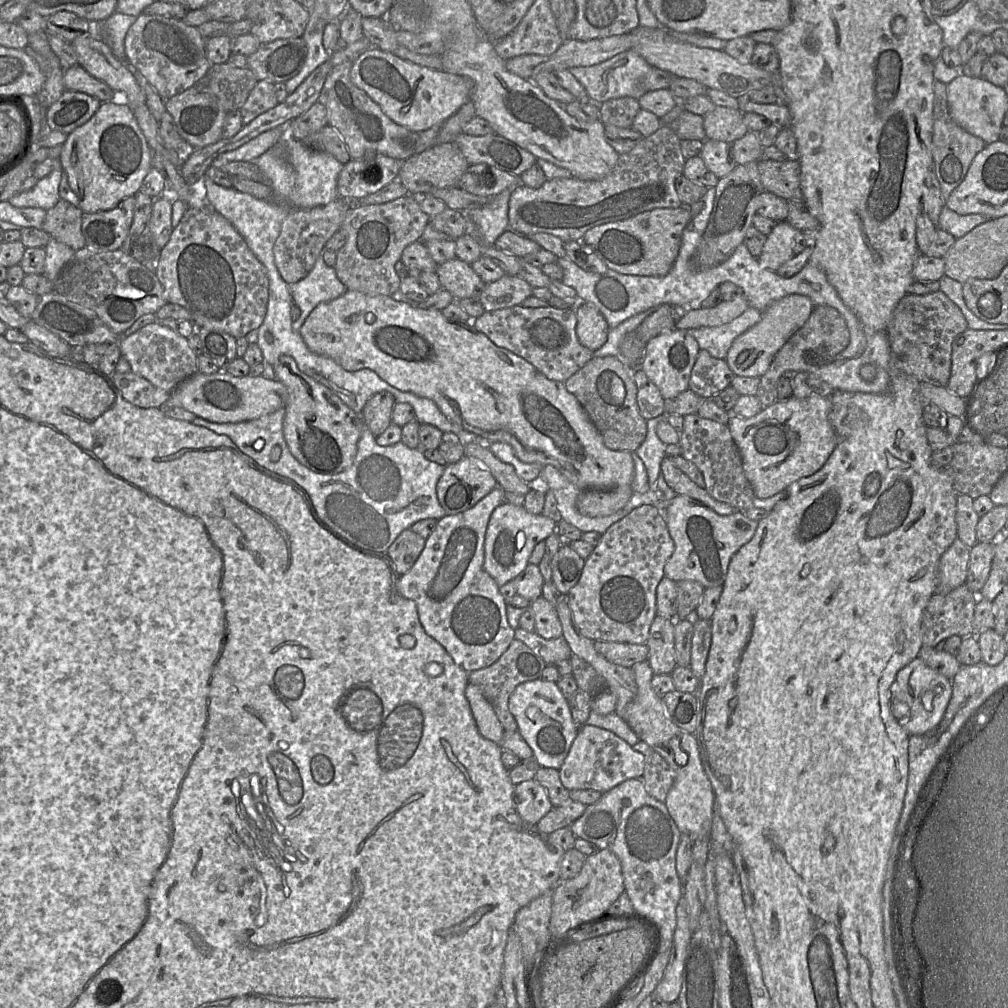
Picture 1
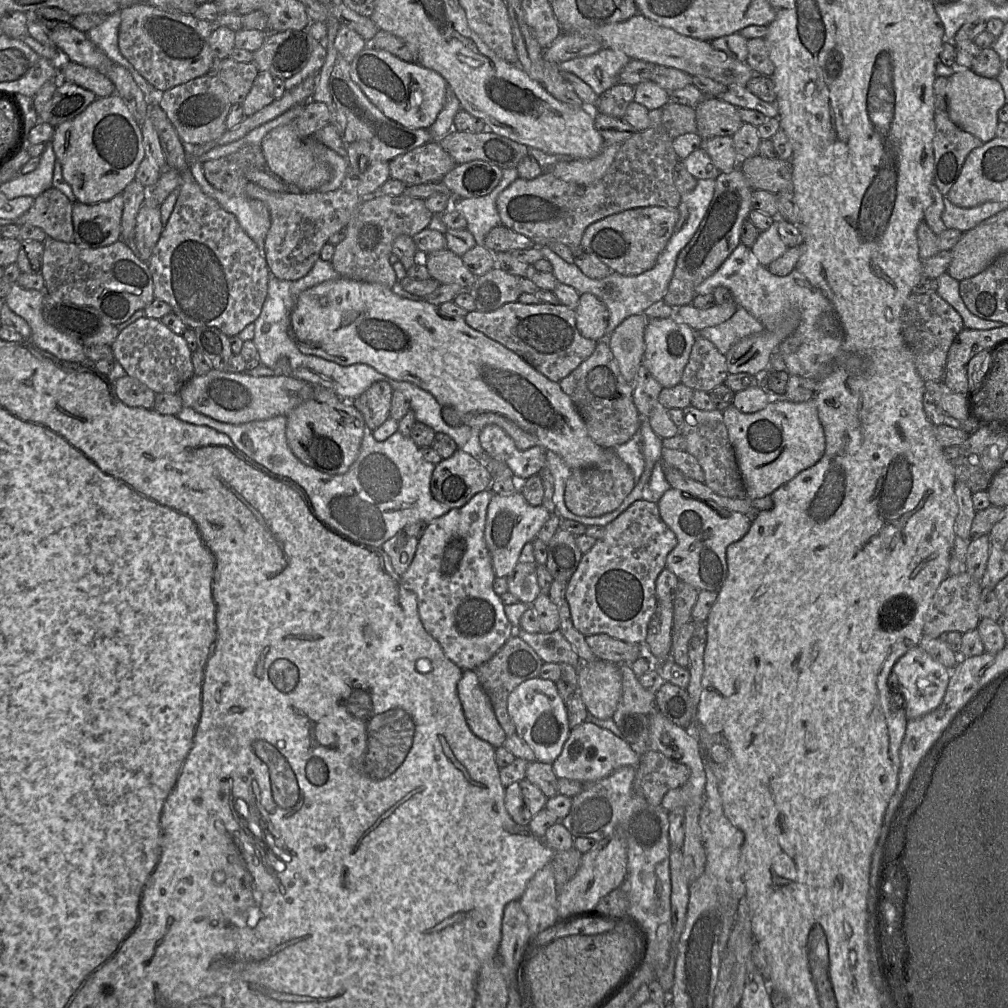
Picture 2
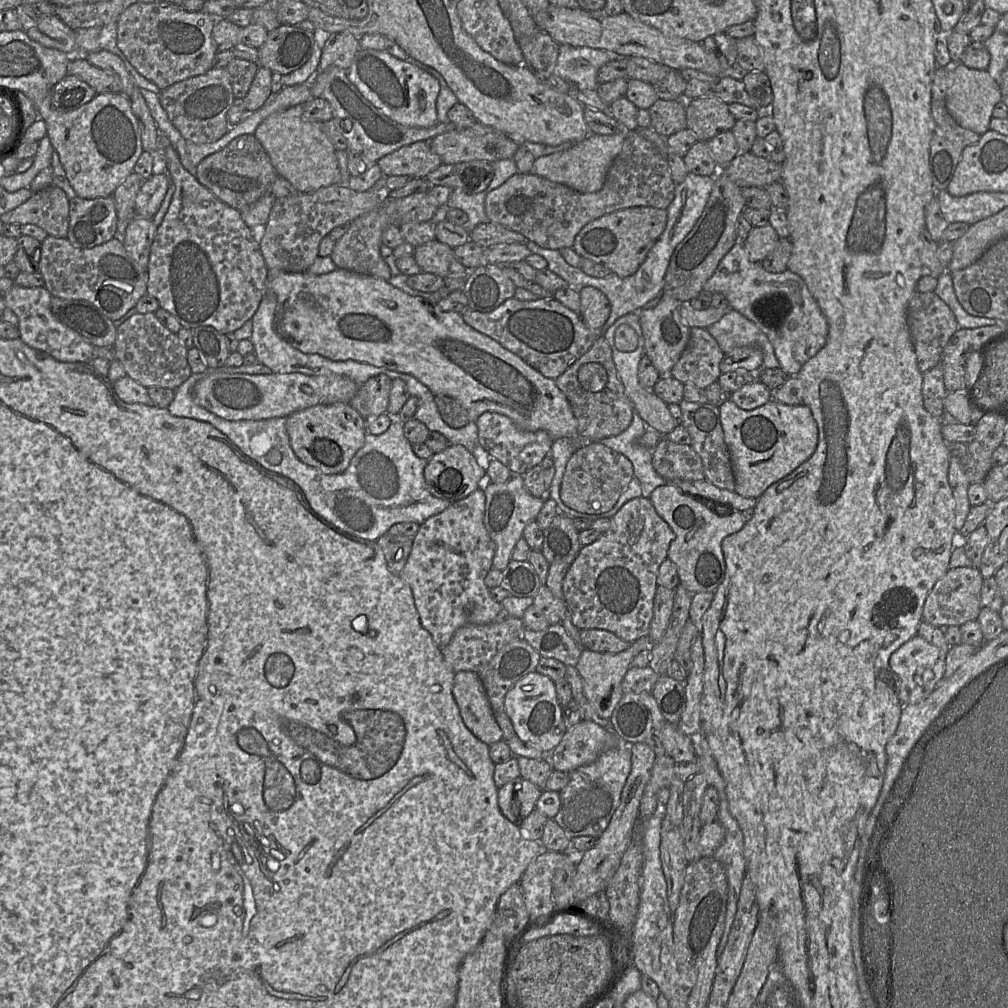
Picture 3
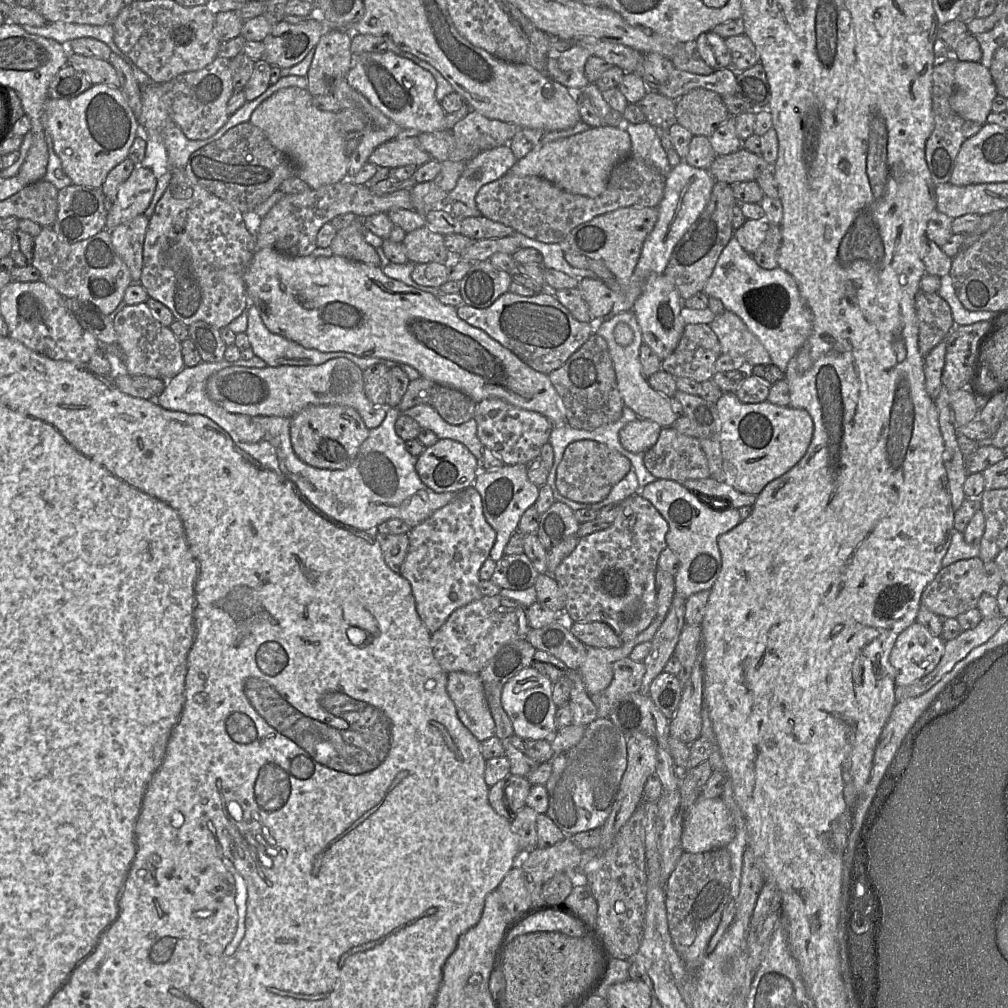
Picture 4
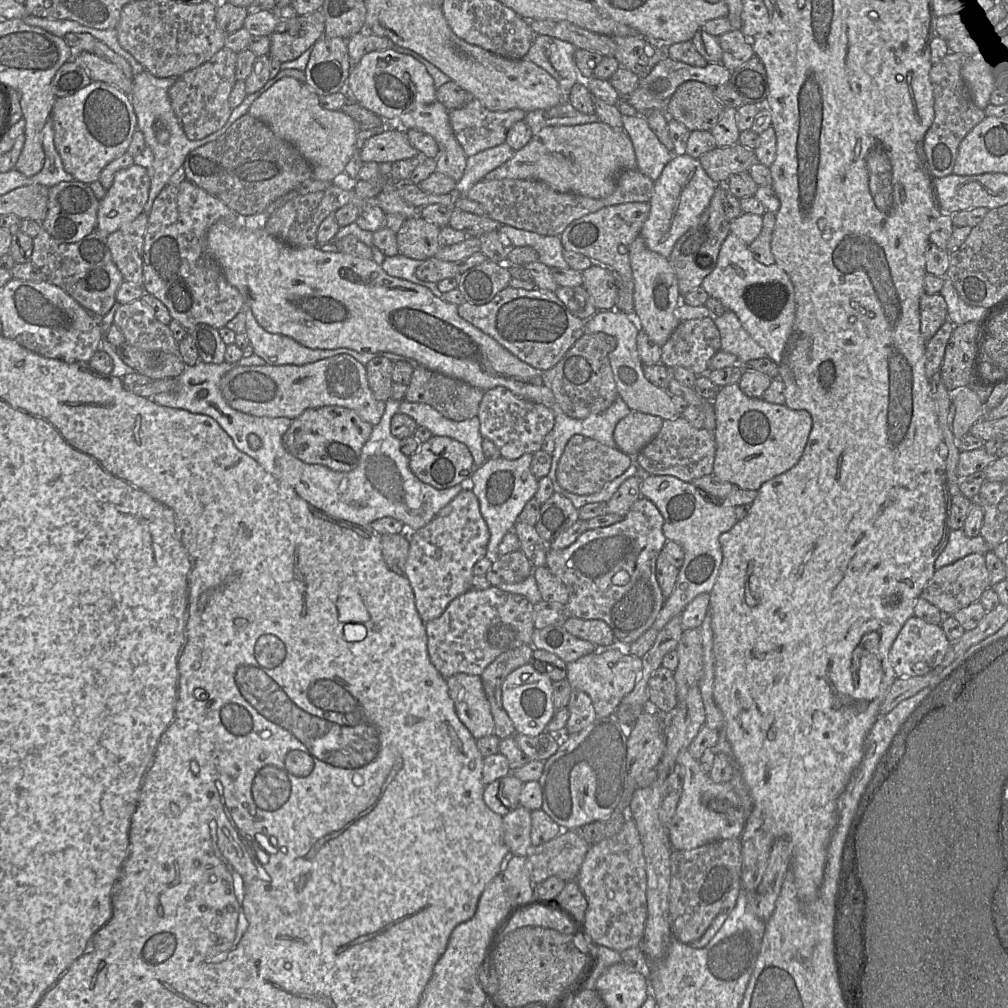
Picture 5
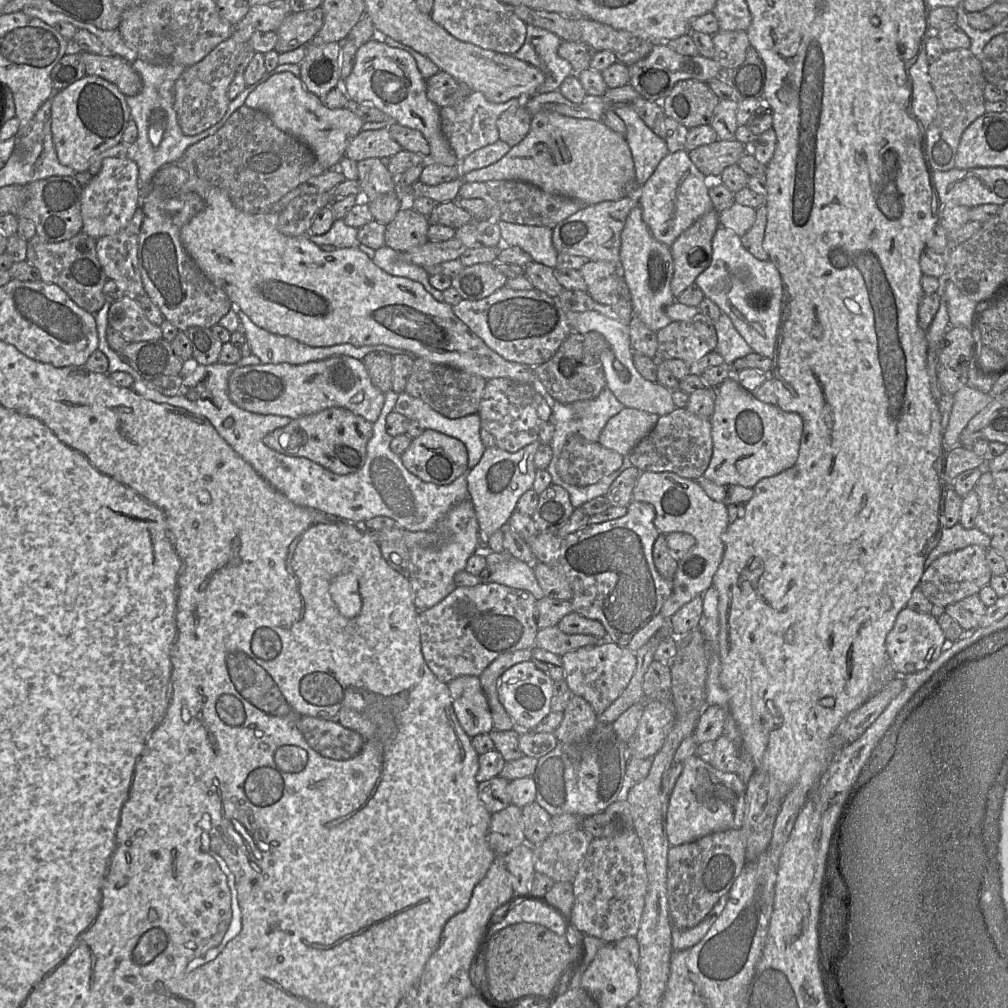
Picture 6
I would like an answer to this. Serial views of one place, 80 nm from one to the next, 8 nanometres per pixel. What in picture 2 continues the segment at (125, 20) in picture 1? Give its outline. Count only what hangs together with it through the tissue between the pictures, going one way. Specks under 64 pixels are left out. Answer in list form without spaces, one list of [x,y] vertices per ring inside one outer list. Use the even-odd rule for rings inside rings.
[[[121,12],[110,14],[101,24],[86,32],[92,43],[114,63],[125,67],[129,72],[133,65],[121,54],[118,45]]]

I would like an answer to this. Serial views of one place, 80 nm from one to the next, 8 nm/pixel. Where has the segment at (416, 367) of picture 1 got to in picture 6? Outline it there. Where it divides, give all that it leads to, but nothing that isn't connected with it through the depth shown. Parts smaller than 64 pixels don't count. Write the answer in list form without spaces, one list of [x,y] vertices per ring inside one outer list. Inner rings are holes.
[[[176,163],[165,165],[154,174],[153,188],[158,188],[166,196],[195,192],[204,200],[204,208],[181,229],[181,241],[186,252],[207,278],[221,288],[232,303],[239,305],[254,324],[271,333],[294,338],[312,347],[344,343],[357,347],[387,345],[412,357],[448,365],[485,380],[508,378],[533,386],[538,379],[531,366],[508,361],[490,349],[454,314],[451,305],[437,301],[419,282],[388,274],[358,247],[326,252],[307,235],[284,235],[265,215],[241,211],[221,189],[189,174]]]

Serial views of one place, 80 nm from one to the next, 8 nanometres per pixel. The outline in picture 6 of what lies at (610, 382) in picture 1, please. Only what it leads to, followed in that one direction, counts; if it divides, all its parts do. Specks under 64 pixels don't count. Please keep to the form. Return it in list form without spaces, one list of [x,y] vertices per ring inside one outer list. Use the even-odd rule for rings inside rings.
[[[572,332],[548,361],[531,367],[546,391],[556,401],[570,404],[577,401],[593,400],[606,387],[601,354],[607,349],[607,340],[598,332],[584,334]]]

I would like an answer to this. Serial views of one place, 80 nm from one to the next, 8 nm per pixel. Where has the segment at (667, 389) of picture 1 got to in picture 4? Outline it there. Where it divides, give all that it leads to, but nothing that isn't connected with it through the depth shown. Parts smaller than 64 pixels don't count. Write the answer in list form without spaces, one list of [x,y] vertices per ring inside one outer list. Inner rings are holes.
[[[651,275],[645,282],[643,291],[636,300],[632,312],[635,314],[642,333],[643,343],[648,345],[661,361],[676,349],[685,327],[680,316],[683,304],[676,286],[664,275]]]

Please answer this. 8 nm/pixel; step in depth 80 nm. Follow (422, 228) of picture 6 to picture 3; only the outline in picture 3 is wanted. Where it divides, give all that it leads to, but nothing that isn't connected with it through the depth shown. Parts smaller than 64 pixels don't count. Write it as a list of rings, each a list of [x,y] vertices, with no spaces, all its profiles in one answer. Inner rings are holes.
[[[437,239],[414,247],[412,256],[423,272],[442,278],[467,277],[469,273],[457,260],[453,249]]]

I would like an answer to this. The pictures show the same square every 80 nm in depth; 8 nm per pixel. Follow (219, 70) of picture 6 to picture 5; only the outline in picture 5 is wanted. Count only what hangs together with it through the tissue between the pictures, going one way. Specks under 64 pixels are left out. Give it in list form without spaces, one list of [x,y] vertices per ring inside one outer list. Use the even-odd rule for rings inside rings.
[[[223,47],[207,62],[179,76],[170,87],[168,94],[172,109],[188,139],[203,139],[227,122],[233,110],[229,96],[236,82],[237,57],[237,53]]]

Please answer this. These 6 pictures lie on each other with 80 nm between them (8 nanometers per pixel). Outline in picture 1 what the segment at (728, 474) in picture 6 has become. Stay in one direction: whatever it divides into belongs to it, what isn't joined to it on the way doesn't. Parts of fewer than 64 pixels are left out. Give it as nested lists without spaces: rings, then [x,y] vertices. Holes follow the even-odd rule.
[[[810,396],[778,400],[753,417],[731,414],[728,427],[757,498],[765,499],[784,491],[793,482],[813,475],[824,466],[838,442],[829,420],[830,411],[830,397]]]

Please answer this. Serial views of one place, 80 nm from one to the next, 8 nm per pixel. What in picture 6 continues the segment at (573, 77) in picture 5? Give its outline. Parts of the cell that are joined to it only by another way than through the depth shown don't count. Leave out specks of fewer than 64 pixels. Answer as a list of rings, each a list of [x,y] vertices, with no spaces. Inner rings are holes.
[[[527,24],[523,46],[513,56],[540,69],[545,76],[538,93],[559,91],[562,82],[575,75],[572,65],[558,54],[563,40],[554,33]]]

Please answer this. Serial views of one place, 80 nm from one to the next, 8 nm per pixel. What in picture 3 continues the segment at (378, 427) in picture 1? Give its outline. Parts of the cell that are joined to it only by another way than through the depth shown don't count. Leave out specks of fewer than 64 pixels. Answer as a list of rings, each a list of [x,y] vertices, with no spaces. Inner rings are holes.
[[[380,373],[359,386],[349,404],[368,422],[387,412],[390,389],[391,378]]]

